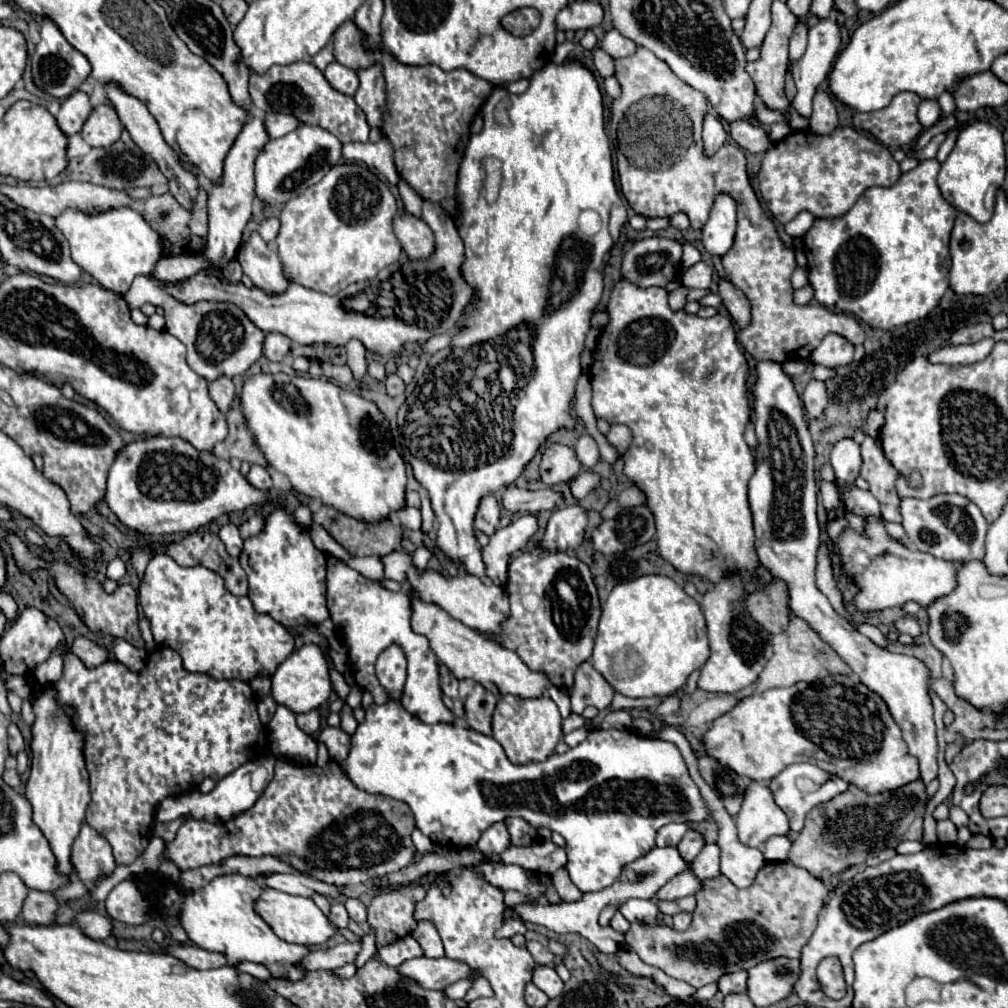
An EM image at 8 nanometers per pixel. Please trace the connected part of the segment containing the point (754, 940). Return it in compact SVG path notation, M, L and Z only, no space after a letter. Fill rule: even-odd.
M783 861L783 863L765 863L755 883L739 889L735 887L725 875L705 879L701 891L697 891L697 907L693 911L693 921L687 931L677 931L669 925L641 925L631 923L629 931L625 933L625 943L647 963L653 967L659 967L667 975L687 981L693 987L703 987L709 983L717 983L721 975L735 973L743 969L751 969L757 963L777 959L777 957L789 957L799 959L803 945L809 941L809 935L813 935L817 927L817 915L827 899L825 885L809 875L809 871Z

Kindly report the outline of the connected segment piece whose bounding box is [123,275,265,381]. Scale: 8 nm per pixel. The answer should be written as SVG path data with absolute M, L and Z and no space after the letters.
M139 275L123 297L131 309L137 309L145 303L163 307L167 321L165 329L187 347L187 363L207 381L213 381L221 375L235 377L245 373L263 355L265 333L259 327L255 327L235 303L197 301L187 305L177 301L171 293L165 291L165 287L171 287L175 283L177 281L159 281L149 275Z

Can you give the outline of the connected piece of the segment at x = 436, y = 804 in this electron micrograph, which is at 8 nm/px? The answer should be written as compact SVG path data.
M389 647L381 653L381 657L377 659L377 665L375 665L375 675L381 679L381 685L385 689L389 689L389 701L385 705L371 705L367 707L365 711L365 723L357 727L357 731L353 733L351 737L351 751L349 751L349 757L341 763L343 771L349 773L349 777L353 779L353 783L357 783L357 787L369 791L369 793L383 793L383 795L389 795L393 799L401 799L405 801L413 815L415 815L415 821L417 821L417 829L421 833L425 833L431 841L439 843L439 845L445 845L445 847L473 847L481 833L487 831L493 823L497 821L503 821L505 817L523 817L529 825L533 827L547 827L551 831L557 831L559 835L565 837L567 841L567 871L569 871L569 877L571 881L583 891L583 893L591 893L591 891L601 891L609 885L613 885L617 881L617 877L621 875L621 869L643 857L645 853L649 853L653 847L655 847L655 833L659 827L667 825L667 823L699 823L699 821L705 821L711 817L711 811L707 809L701 793L699 793L699 787L695 785L695 781L691 779L689 771L687 771L687 765L679 753L679 749L669 743L669 741L661 741L661 739L649 739L649 737L643 737L631 729L597 729L597 731L591 731L587 735L587 739L583 743L579 743L577 747L569 749L567 753L563 755L549 755L545 761L531 761L531 763L525 763L525 765L517 765L517 763L511 763L503 751L503 747L493 739L493 737L487 737L487 735L481 735L473 729L465 729L465 727L457 727L457 725L425 725L421 723L417 717L409 715L403 707L401 707L401 689L395 689L395 675L401 675L401 649L395 649L395 647Z

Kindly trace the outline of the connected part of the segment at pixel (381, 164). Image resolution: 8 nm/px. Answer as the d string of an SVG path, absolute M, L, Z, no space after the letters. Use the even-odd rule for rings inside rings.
M383 137L379 143L347 143L343 145L343 157L349 161L361 161L369 167L375 167L381 175L387 177L389 183L397 183L399 175L393 163L391 143Z

